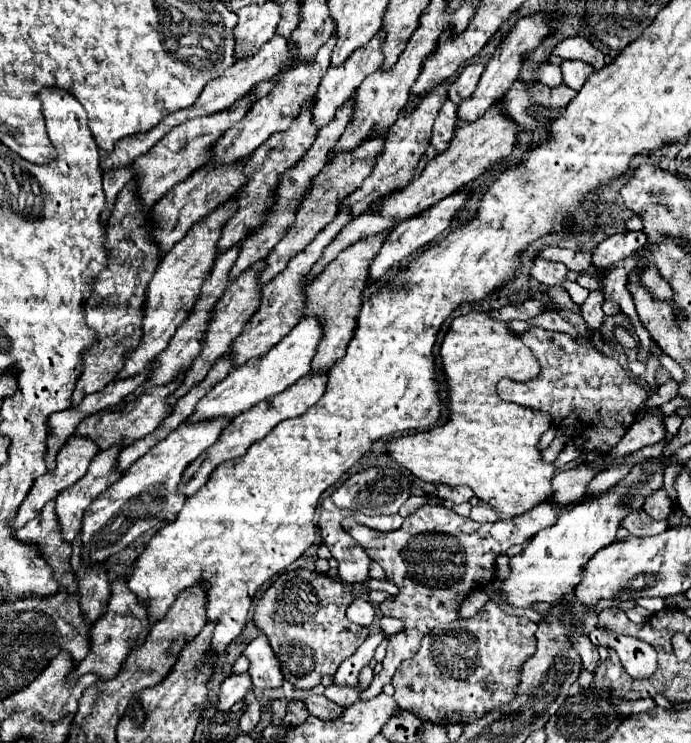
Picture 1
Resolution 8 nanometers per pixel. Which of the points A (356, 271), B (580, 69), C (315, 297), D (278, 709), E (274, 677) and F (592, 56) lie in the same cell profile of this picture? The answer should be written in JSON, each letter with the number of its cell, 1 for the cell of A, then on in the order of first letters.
{"A":1,"B":2,"C":1,"D":3,"E":4,"F":5}

